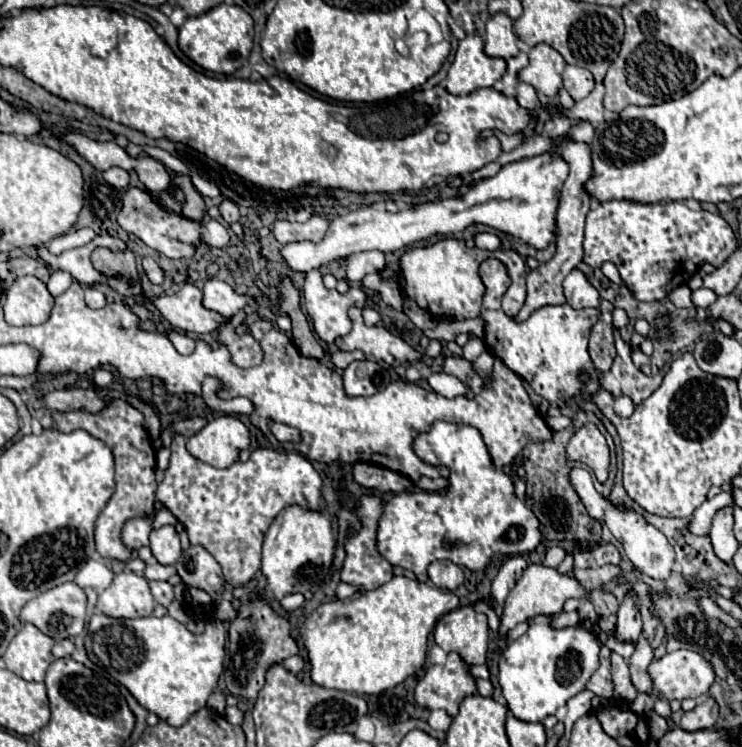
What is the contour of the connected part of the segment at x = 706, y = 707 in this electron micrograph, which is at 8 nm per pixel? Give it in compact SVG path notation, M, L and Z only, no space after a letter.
M707 699L705 703L697 705L693 711L683 713L683 719L679 723L681 729L685 731L703 731L703 729L713 729L717 721L719 709L715 707L715 699Z

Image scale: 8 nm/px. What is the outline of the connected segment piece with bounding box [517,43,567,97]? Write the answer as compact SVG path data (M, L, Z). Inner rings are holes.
M539 43L529 51L529 65L517 73L517 79L533 85L537 91L551 97L563 87L561 73L563 73L565 65L567 63L559 53L557 53L557 61L555 61L553 47ZM555 63L557 63L557 71L555 71Z

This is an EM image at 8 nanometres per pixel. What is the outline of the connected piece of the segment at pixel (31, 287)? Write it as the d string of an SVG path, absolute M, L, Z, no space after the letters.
M27 275L19 277L7 291L5 319L11 325L39 325L47 321L53 297L43 281Z

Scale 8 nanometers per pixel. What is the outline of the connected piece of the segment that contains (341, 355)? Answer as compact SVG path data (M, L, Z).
M335 351L335 353L331 355L331 361L333 361L333 365L335 365L337 369L345 369L345 367L347 367L351 361L355 361L355 359L365 359L365 357L363 357L361 351L351 351L351 353Z

